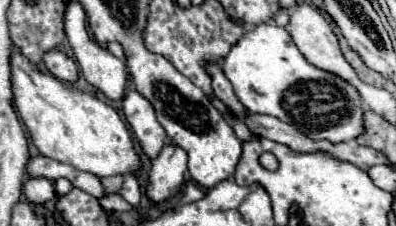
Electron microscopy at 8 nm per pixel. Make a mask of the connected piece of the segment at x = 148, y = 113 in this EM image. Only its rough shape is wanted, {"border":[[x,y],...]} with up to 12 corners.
{"border":[[127,91],[123,113],[145,155],[155,159],[167,141],[153,105]]}

